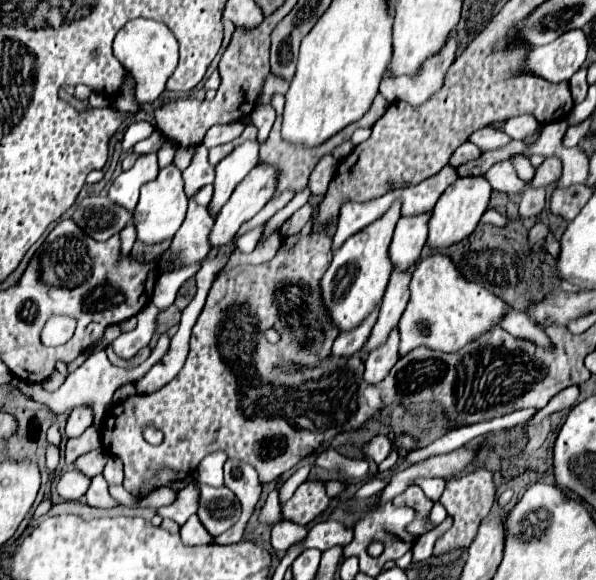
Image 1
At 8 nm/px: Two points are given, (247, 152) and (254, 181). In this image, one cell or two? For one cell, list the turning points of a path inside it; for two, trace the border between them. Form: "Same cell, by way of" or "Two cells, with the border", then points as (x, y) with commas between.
Two cells, with the border (218, 213), (233, 195), (235, 188), (243, 181), (243, 178), (260, 161)

